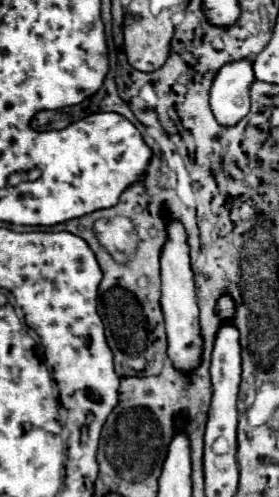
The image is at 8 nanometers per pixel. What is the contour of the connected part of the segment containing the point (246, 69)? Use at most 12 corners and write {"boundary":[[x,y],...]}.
{"boundary":[[250,62],[226,64],[210,90],[222,126],[250,111]]}

